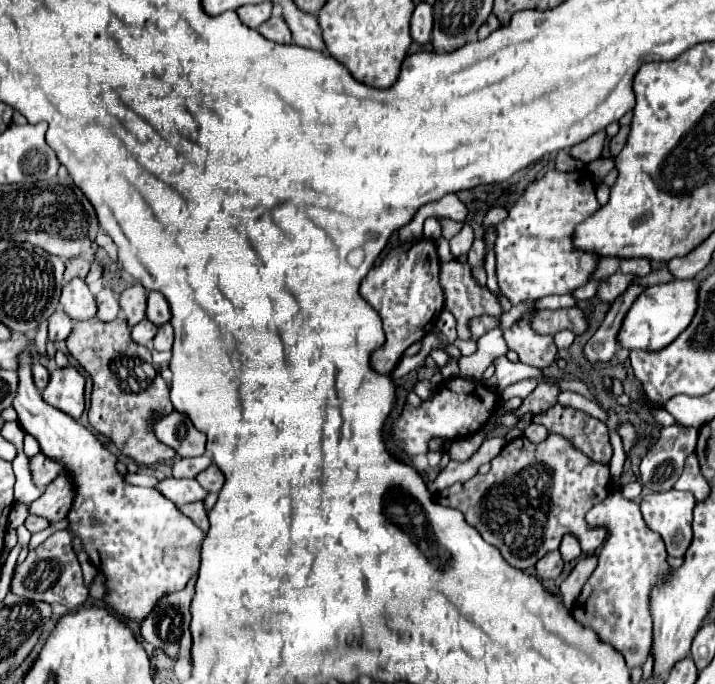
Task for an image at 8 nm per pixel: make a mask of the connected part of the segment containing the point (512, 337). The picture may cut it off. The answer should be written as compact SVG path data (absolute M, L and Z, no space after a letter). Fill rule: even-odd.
M528 309L520 321L516 321L510 329L506 329L504 339L508 343L508 349L516 351L522 363L532 365L536 369L546 369L550 363L554 363L558 349L550 335L538 335L530 329L528 313L532 311L534 309Z

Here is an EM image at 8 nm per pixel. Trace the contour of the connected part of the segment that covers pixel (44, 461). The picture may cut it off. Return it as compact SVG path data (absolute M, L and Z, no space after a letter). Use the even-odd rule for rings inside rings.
M38 453L36 457L30 459L30 471L32 471L34 485L40 489L46 489L62 473L62 467L60 467L60 463Z

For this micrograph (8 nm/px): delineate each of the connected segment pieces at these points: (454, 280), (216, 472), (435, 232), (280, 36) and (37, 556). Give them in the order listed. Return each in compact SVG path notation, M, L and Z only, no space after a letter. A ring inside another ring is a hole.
M458 259L442 263L440 265L440 285L444 289L444 309L448 309L456 317L460 339L466 339L466 341L472 339L472 335L468 333L468 321L482 317L482 315L490 315L490 317L502 315L502 305L500 305L498 295L494 295L490 289L478 283L478 279L472 275L470 263L460 263Z
M212 463L208 469L204 469L204 471L196 477L196 481L198 481L208 493L218 493L218 491L222 489L222 485L224 485L224 475L222 475L222 471Z
M428 217L426 219L426 229L424 229L424 235L428 239L440 239L442 237L442 217Z
M274 9L274 13L272 13L272 17L264 23L264 25L260 25L260 33L266 37L266 39L270 39L270 41L274 41L274 43L292 43L292 33L290 33L290 29L288 29L288 25L286 25L286 21L282 21L284 17L282 17L282 13L280 13L280 9Z
M66 529L56 531L36 551L30 551L26 561L16 567L10 591L30 601L60 603L70 611L82 607L88 597L88 589L82 581L82 569L78 563L78 555L72 547L72 535Z

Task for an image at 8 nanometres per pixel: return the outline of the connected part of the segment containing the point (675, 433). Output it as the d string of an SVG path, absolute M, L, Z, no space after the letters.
M674 423L660 431L660 439L640 463L640 483L648 491L670 491L678 481L684 459L694 451L696 427Z

